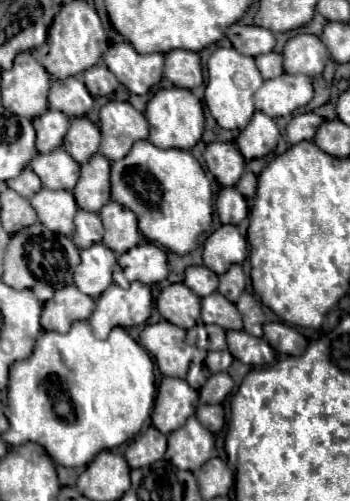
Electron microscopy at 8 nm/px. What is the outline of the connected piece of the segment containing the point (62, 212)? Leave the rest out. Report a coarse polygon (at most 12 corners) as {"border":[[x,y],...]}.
{"border":[[42,188],[30,204],[52,232],[72,236],[72,192]]}

